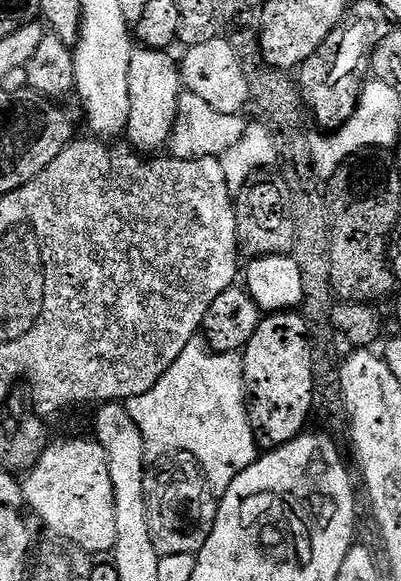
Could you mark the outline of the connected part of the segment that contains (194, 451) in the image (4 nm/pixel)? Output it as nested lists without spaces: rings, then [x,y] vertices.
[[[190,345],[183,353],[178,356],[174,361],[174,365],[170,365],[170,369],[166,369],[166,373],[157,381],[155,385],[145,395],[138,395],[130,403],[130,414],[136,423],[136,427],[142,433],[144,438],[144,449],[149,456],[152,455],[164,455],[167,451],[176,451],[172,453],[187,453],[196,460],[199,468],[204,473],[204,479],[208,483],[208,487],[211,490],[213,496],[219,499],[226,493],[226,489],[234,481],[234,477],[238,473],[242,473],[251,463],[258,457],[258,446],[256,444],[255,434],[252,432],[250,421],[247,417],[247,409],[244,405],[244,393],[243,393],[243,361],[241,356],[236,353],[217,353],[207,346]]]

